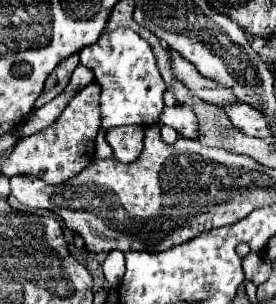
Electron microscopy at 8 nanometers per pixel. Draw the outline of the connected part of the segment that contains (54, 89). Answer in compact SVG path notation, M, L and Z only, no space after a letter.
M72 54L72 56L68 56L66 60L62 60L62 62L58 64L58 68L54 68L54 72L48 76L42 94L40 94L38 100L34 102L34 108L40 108L40 106L44 106L46 102L50 102L52 98L56 98L56 96L66 88L68 80L70 80L70 76L72 76L72 70L74 70L78 64L80 64L78 54Z

